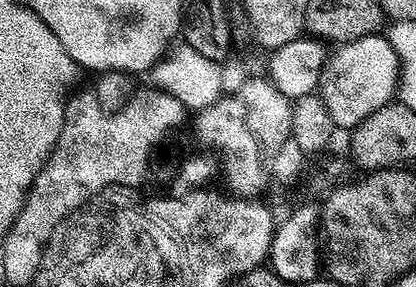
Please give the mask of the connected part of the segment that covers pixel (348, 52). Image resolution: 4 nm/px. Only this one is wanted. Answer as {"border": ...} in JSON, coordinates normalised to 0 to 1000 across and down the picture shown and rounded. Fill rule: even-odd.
{"border":[[[899,122],[865,129],[858,143],[832,143],[817,160],[810,188],[793,195],[772,244],[767,334],[796,387],[803,439],[846,453],[892,387],[938,362],[959,310],[959,230],[954,181],[945,171],[933,125]]]}

